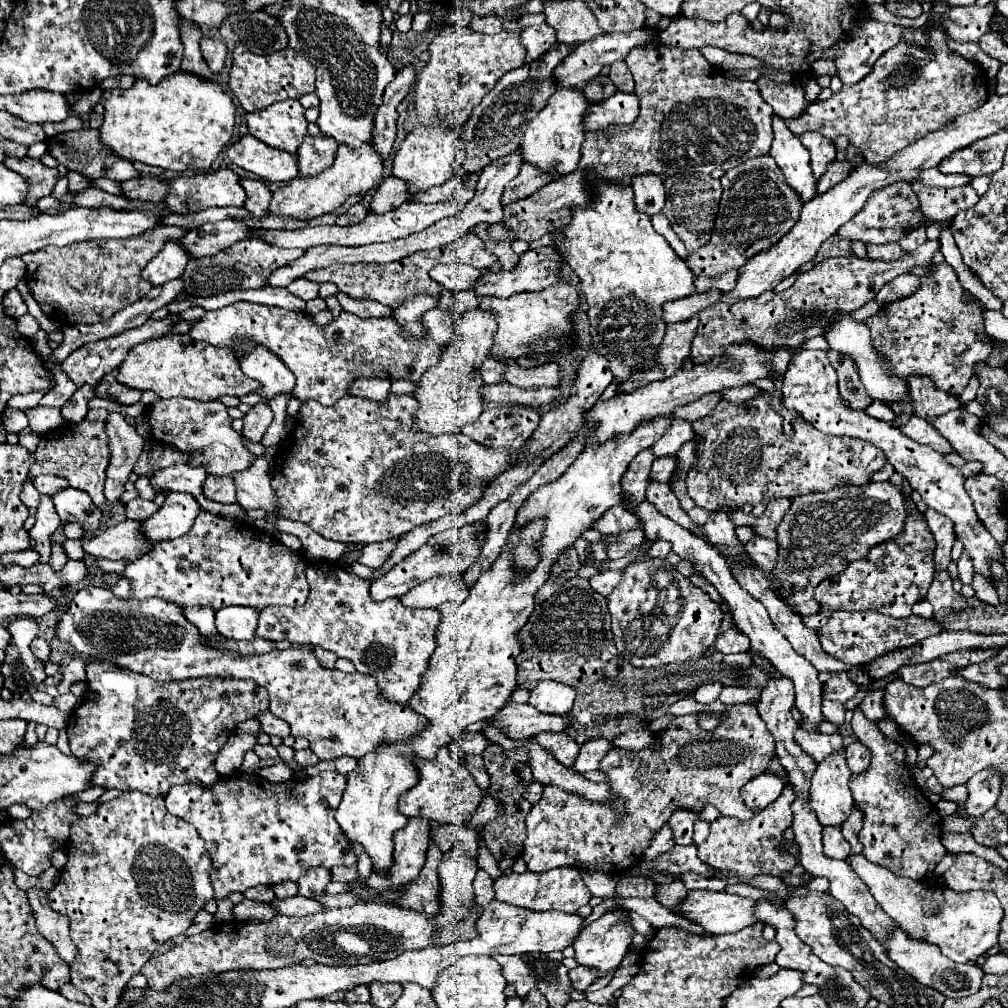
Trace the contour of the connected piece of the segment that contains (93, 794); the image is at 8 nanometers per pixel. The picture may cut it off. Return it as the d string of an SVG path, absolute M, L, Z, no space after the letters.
M92 787L88 788L84 791L78 792L76 794L71 795L70 797L76 799L78 802L94 802L99 797L101 797L105 792L106 788L102 787Z

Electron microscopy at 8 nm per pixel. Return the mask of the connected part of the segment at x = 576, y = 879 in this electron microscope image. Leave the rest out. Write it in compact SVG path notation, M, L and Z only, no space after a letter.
M554 868L548 872L524 872L524 874L502 874L500 878L494 880L494 892L496 900L518 906L518 908L528 908L536 912L546 912L546 910L560 910L568 914L576 914L578 908L586 906L592 898L590 890L586 888L580 870L578 868Z

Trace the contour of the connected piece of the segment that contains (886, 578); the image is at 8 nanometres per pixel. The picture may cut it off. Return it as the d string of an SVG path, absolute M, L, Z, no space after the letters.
M905 503L905 508L908 516L904 520L904 532L888 542L876 544L870 548L868 556L848 564L840 576L832 576L816 586L814 600L818 602L820 612L826 612L826 616L830 616L836 610L876 610L892 618L912 616L912 606L926 598L930 582L934 580L936 542L926 526L924 514L920 514L912 504Z

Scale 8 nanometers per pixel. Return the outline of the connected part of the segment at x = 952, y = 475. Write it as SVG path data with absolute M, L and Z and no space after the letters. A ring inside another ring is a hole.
M804 350L804 352L798 352L796 356L792 356L790 366L784 374L784 382L782 382L782 404L786 406L786 410L798 412L804 420L808 420L814 428L818 428L824 434L852 436L852 438L868 440L874 446L878 446L886 454L886 458L894 466L894 470L898 474L902 474L916 492L922 494L922 500L930 508L948 516L954 522L956 538L964 544L964 550L968 552L976 574L990 578L990 564L992 562L1004 564L1002 548L996 544L996 540L992 540L992 536L984 528L984 524L980 524L980 518L974 512L972 500L970 500L968 492L964 490L966 478L962 476L962 470L958 466L952 466L934 448L914 442L912 438L908 438L900 430L888 426L886 422L870 418L866 412L856 412L852 408L848 408L840 400L838 386L836 386L836 372L830 366L824 350Z

